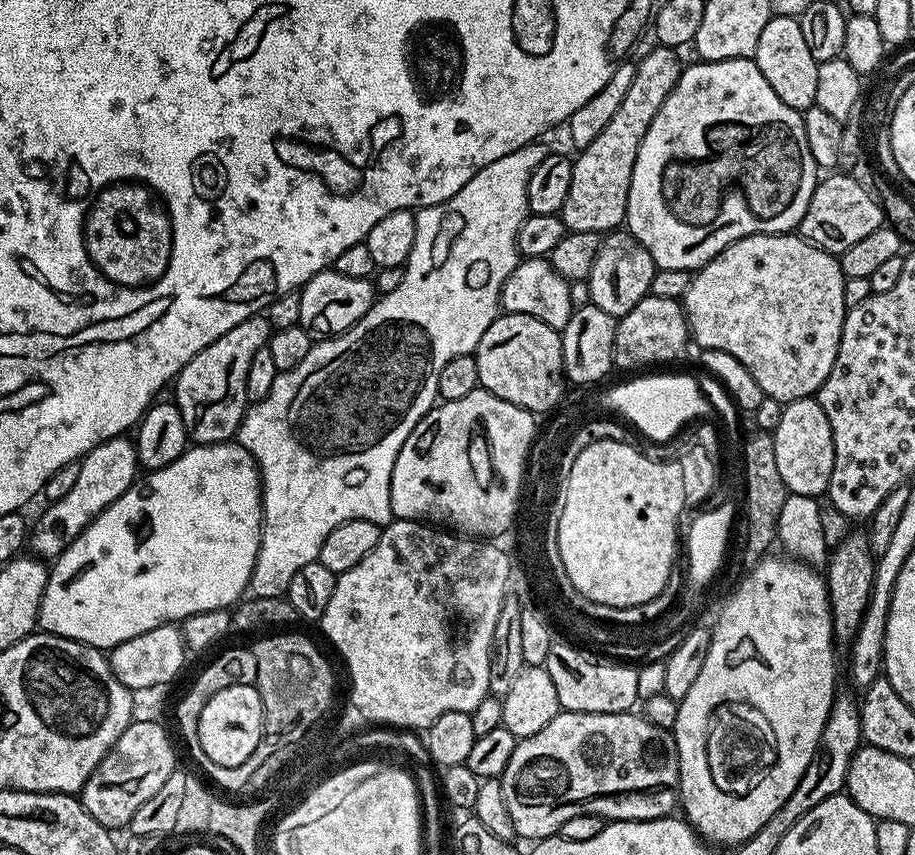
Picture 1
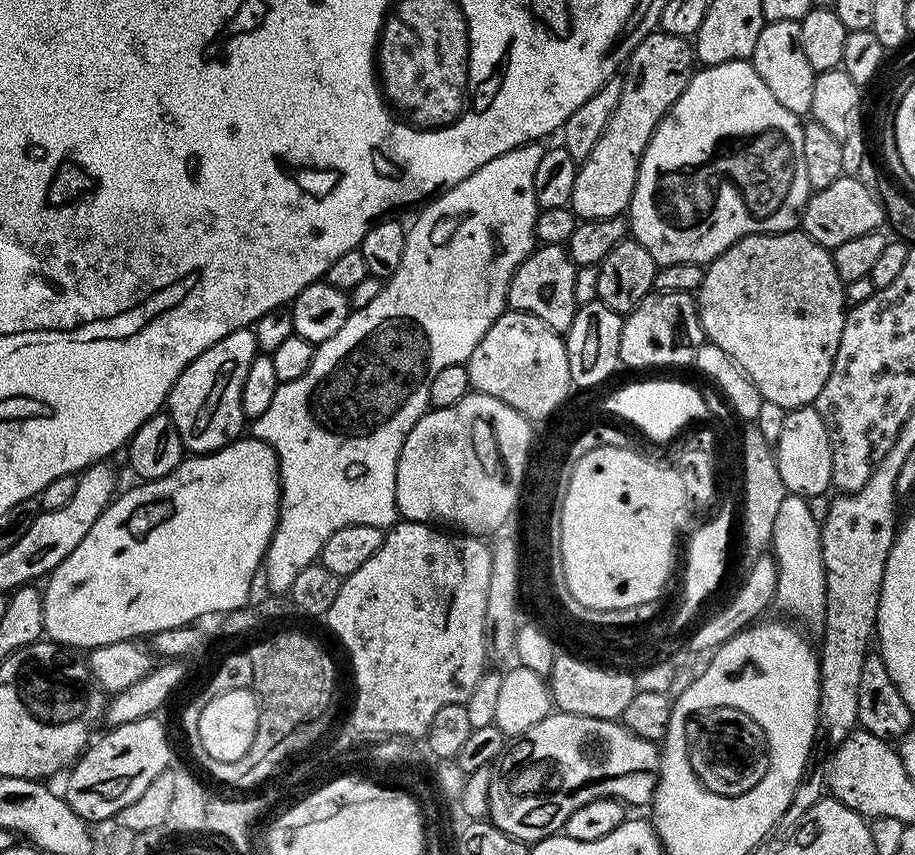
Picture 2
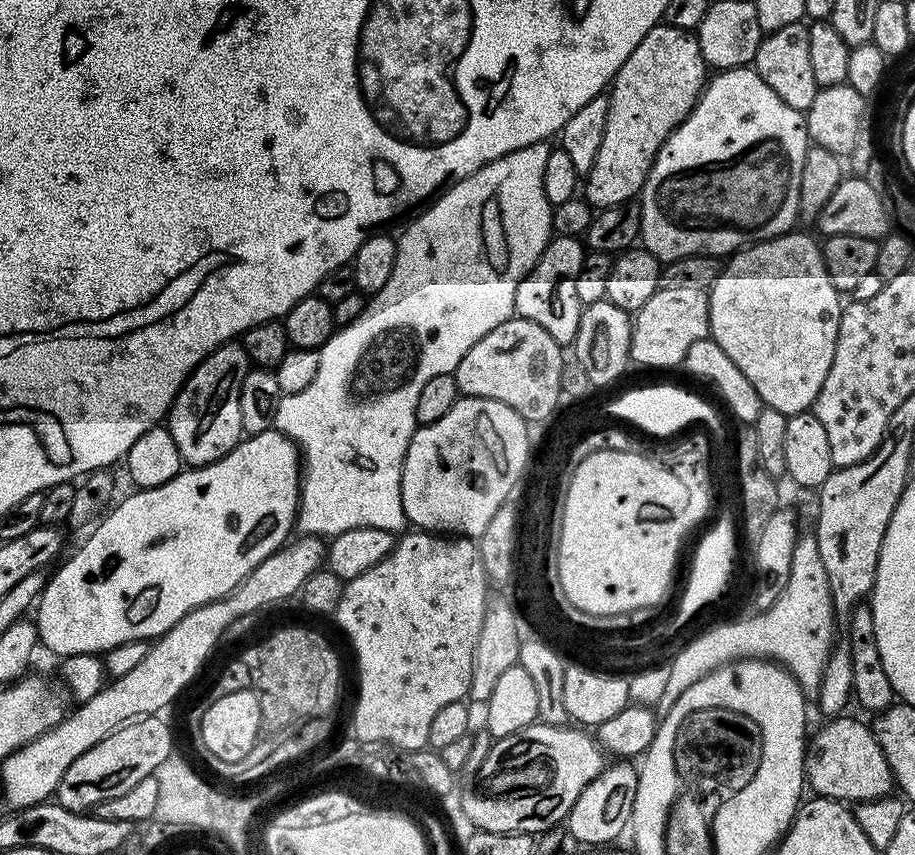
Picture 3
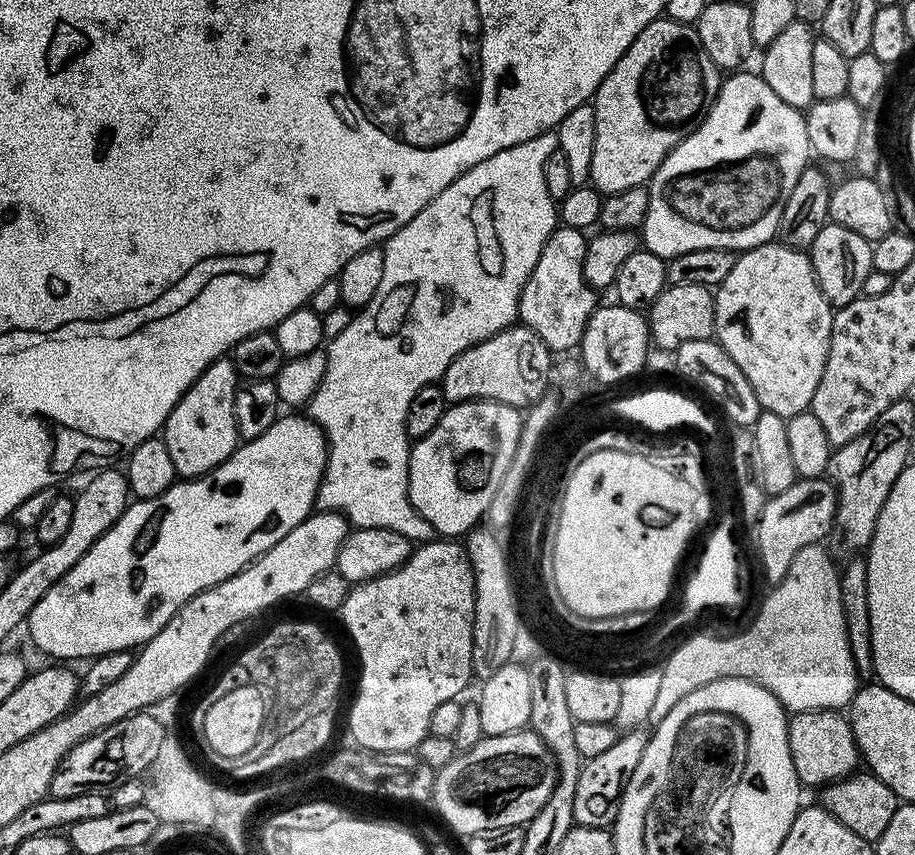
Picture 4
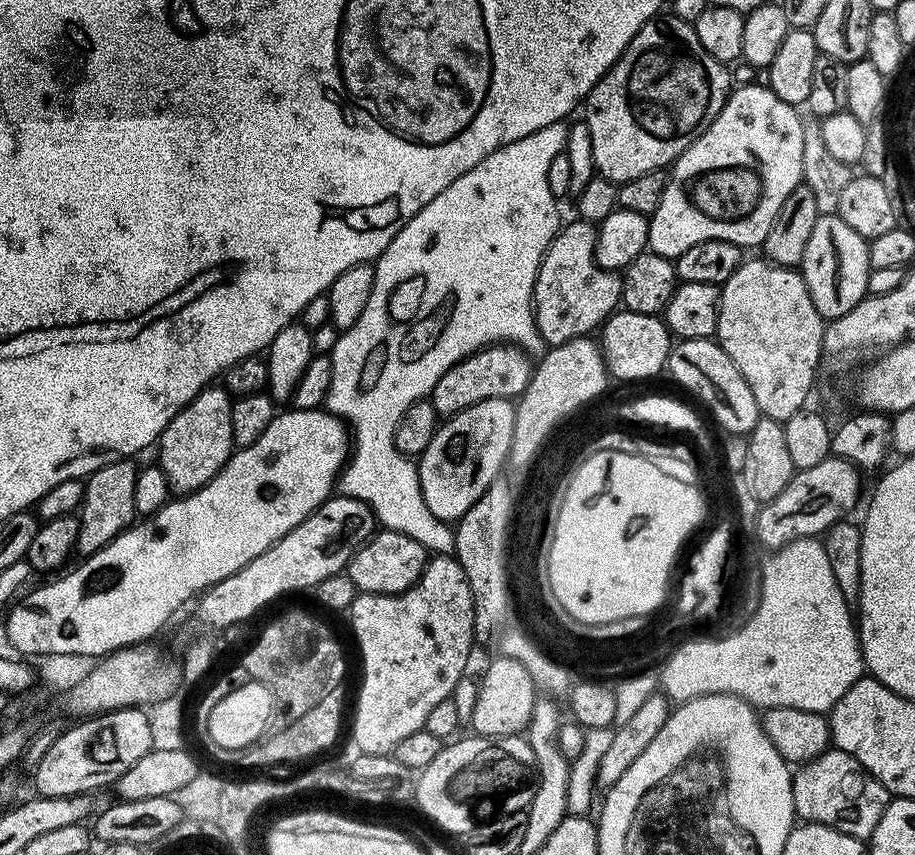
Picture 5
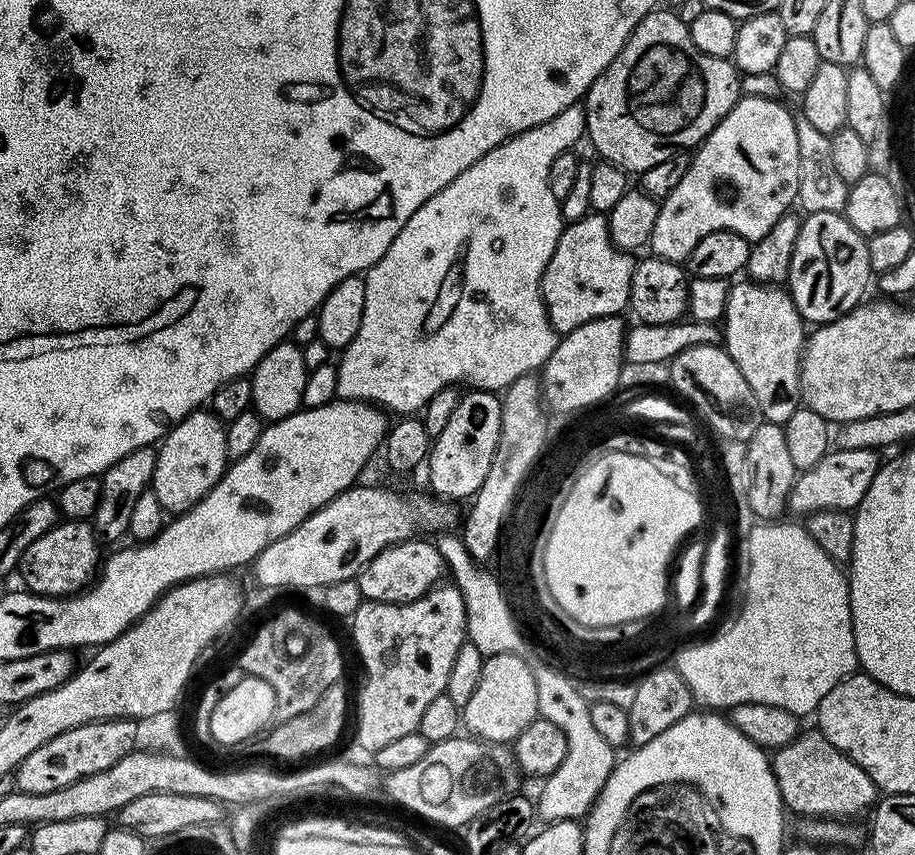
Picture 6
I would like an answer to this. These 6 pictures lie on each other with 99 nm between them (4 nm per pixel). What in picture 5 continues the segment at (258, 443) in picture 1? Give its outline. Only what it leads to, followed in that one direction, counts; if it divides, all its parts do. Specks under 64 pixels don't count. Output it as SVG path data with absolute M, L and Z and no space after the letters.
M564 122L542 126L542 130L534 130L534 134L526 134L526 138L518 138L518 142L510 142L506 146L494 150L494 154L490 154L485 160L478 162L478 166L466 170L466 174L462 174L462 178L450 182L450 186L446 186L446 190L442 190L442 194L438 194L438 198L434 198L426 206L422 206L422 210L418 210L418 214L414 214L414 218L410 218L410 222L406 222L406 226L402 226L402 230L398 230L398 234L394 234L390 246L386 246L383 254L376 257L374 261L376 269L374 286L370 290L370 299L366 302L366 310L362 310L362 315L358 318L358 322L354 322L354 326L341 331L338 342L330 353L332 377L330 378L326 408L332 415L344 421L350 429L350 436L354 441L350 448L350 455L338 477L339 491L343 495L362 501L376 517L381 529L406 534L406 538L414 538L414 542L418 542L432 554L451 553L455 546L455 534L445 521L430 514L430 506L426 506L426 498L422 498L420 469L409 457L402 455L398 446L394 446L394 430L398 426L398 418L402 418L402 414L406 414L406 410L410 410L410 406L414 402L431 397L438 378L442 378L442 374L446 374L446 370L450 370L450 366L462 362L467 356L473 356L482 348L502 343L515 344L517 348L522 348L529 354L539 353L545 347L544 339L540 337L540 331L536 325L532 295L542 258L546 254L550 242L562 227L560 212L556 209L558 200L557 197L550 194L550 182L546 182L546 170L550 170L550 162L554 157L564 151L568 129L569 125Z

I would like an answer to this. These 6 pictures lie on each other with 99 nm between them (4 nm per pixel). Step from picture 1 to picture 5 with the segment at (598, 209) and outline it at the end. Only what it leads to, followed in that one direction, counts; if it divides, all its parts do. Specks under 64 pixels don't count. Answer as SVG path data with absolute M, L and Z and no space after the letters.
M660 14L647 20L582 104L582 122L590 130L597 173L619 186L641 174L659 172L675 164L676 159L710 127L714 118L718 118L730 91L728 71L725 65L702 50L695 27L682 18Z

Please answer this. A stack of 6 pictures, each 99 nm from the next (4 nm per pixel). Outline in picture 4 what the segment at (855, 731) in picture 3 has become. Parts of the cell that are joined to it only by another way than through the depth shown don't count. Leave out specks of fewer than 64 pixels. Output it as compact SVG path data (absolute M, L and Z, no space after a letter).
M839 711L798 712L788 721L788 741L790 758L794 758L794 770L801 785L819 789L833 784L843 776L851 776L861 763L860 751L854 742L852 728L848 725L847 715Z

